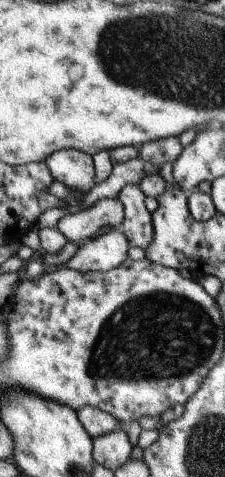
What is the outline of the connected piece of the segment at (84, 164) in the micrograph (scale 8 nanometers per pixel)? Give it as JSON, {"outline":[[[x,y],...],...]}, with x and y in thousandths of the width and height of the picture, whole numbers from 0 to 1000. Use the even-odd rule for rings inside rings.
{"outline":[[[262,314],[262,319],[231,319],[196,340],[231,373],[320,400],[351,400],[360,419],[422,388],[413,338],[387,321],[356,314]]]}

